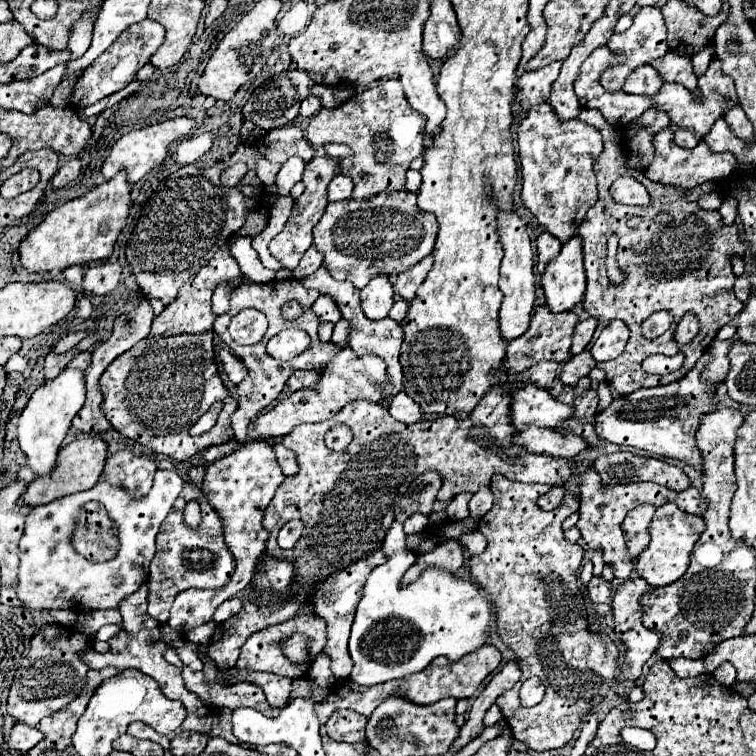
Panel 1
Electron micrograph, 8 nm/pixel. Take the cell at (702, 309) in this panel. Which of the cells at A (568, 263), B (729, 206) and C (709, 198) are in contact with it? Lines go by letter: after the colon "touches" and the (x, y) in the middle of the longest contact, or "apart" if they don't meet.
A: touches (583, 265)
B: touches (722, 219)
C: touches (705, 208)

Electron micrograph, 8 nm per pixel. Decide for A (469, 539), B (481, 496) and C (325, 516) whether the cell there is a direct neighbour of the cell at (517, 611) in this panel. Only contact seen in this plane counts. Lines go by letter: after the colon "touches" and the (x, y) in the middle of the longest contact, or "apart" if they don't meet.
A: touches (486, 542)
B: touches (492, 503)
C: touches (533, 482)

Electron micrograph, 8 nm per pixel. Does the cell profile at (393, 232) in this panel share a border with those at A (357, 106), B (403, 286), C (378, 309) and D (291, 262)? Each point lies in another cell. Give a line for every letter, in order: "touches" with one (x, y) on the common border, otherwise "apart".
A: touches (377, 194)
B: touches (412, 265)
C: touches (375, 274)
D: touches (318, 222)

